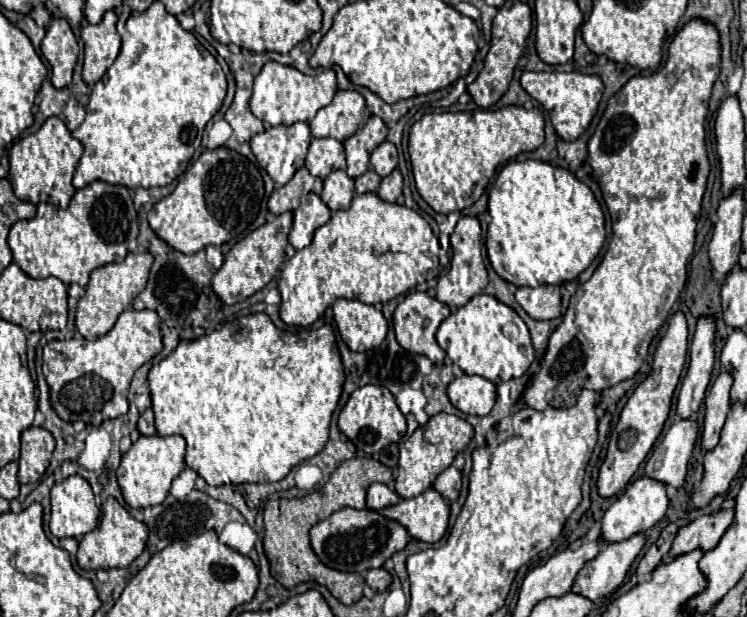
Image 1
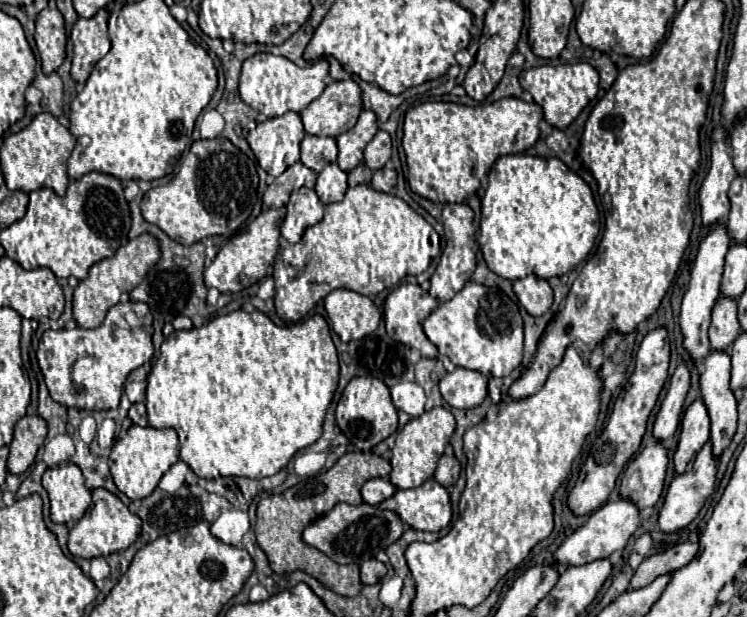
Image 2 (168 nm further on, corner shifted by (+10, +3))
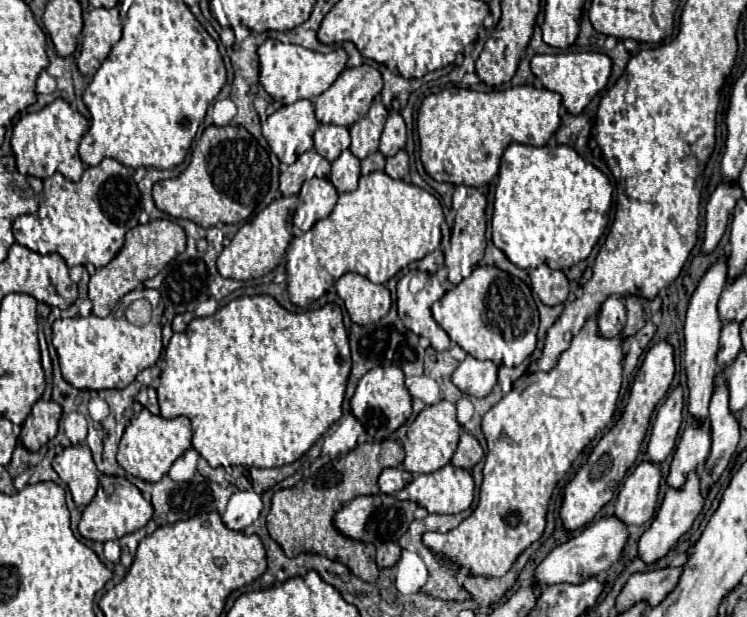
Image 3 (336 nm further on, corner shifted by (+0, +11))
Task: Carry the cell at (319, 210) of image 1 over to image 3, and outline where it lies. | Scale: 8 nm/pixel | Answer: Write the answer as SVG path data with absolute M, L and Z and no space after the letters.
M314 177L308 185L308 195L294 213L294 225L300 231L308 231L316 221L328 217L338 201L338 191L328 179Z

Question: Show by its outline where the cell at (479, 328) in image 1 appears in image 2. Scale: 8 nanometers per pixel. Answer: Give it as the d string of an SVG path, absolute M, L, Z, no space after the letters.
M468 281L456 297L440 303L426 317L424 333L454 365L480 371L486 377L506 377L522 361L524 327L518 305L508 295L492 293L474 281Z

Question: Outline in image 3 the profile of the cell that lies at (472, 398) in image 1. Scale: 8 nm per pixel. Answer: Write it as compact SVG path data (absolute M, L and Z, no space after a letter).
M466 357L452 375L454 385L472 397L486 397L496 385L498 367L492 361L480 361L474 357Z

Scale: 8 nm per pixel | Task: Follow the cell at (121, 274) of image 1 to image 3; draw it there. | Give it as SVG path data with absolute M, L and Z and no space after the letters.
M156 219L146 225L138 225L126 233L122 251L104 267L96 269L88 283L88 299L92 301L92 313L96 317L108 317L114 305L132 289L136 289L146 279L158 275L178 253L186 249L184 229L168 219Z

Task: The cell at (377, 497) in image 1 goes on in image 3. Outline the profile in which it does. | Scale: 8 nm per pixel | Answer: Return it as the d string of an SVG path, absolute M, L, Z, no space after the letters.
M394 467L394 469L384 469L378 477L378 487L382 493L388 493L388 495L394 495L398 493L404 485L408 485L412 481L412 475L402 469L402 467Z

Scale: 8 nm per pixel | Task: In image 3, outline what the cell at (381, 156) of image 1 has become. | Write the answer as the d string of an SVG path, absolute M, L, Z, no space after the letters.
M400 113L390 115L380 137L380 153L384 157L394 157L400 149L404 149L404 143L406 143L404 119L400 117Z

